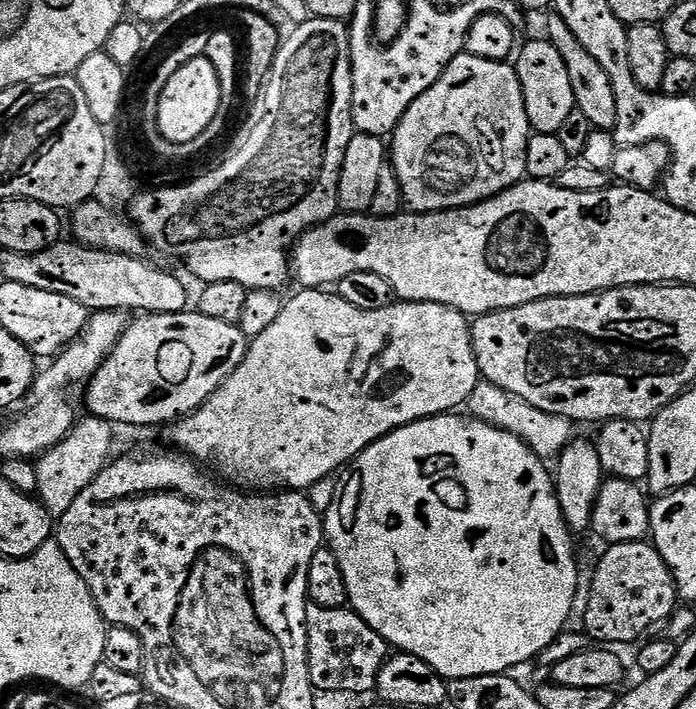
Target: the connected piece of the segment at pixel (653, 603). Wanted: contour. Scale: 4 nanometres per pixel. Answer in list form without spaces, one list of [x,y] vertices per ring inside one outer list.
[[[635,540],[608,544],[605,549],[604,557],[597,562],[596,573],[592,576],[583,631],[600,646],[632,644],[640,639],[643,641],[655,624],[663,625],[678,607],[672,571],[651,542]]]

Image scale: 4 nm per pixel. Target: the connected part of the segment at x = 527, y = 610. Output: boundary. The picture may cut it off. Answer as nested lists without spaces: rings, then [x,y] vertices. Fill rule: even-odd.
[[[445,414],[443,416],[431,416],[425,420],[419,420],[413,424],[402,426],[398,430],[394,430],[390,434],[386,434],[382,438],[378,438],[367,448],[366,451],[360,453],[355,460],[352,461],[347,469],[348,477],[345,478],[344,484],[339,485],[336,501],[330,506],[330,510],[323,517],[324,535],[327,543],[330,545],[334,555],[338,558],[338,566],[342,566],[342,578],[346,578],[346,590],[348,591],[348,604],[352,611],[366,621],[372,629],[378,634],[382,634],[382,638],[388,641],[393,649],[401,652],[408,652],[412,656],[422,658],[422,662],[426,662],[430,666],[434,666],[434,670],[439,676],[447,678],[449,681],[470,678],[471,676],[494,675],[496,673],[507,673],[510,668],[516,668],[519,664],[524,664],[527,660],[535,661],[540,653],[546,650],[546,646],[550,646],[550,642],[554,642],[554,638],[565,631],[568,615],[572,612],[572,603],[576,600],[576,587],[580,584],[580,572],[576,569],[576,552],[572,549],[573,533],[568,527],[567,521],[564,520],[564,514],[560,509],[560,502],[556,497],[556,486],[554,483],[553,473],[547,468],[545,461],[533,450],[525,440],[518,438],[513,432],[507,432],[501,428],[495,428],[493,424],[486,423],[485,420],[478,420],[471,414]]]

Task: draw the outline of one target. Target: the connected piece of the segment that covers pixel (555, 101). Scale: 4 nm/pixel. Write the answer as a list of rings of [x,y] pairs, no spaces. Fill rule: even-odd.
[[[546,38],[532,40],[528,45],[521,47],[514,56],[514,67],[518,74],[518,82],[522,86],[522,98],[526,102],[526,114],[533,133],[550,132],[559,133],[562,122],[570,118],[570,114],[576,111],[576,99],[574,98],[574,86],[570,86],[570,73],[566,70],[566,62],[562,62],[562,54]]]

